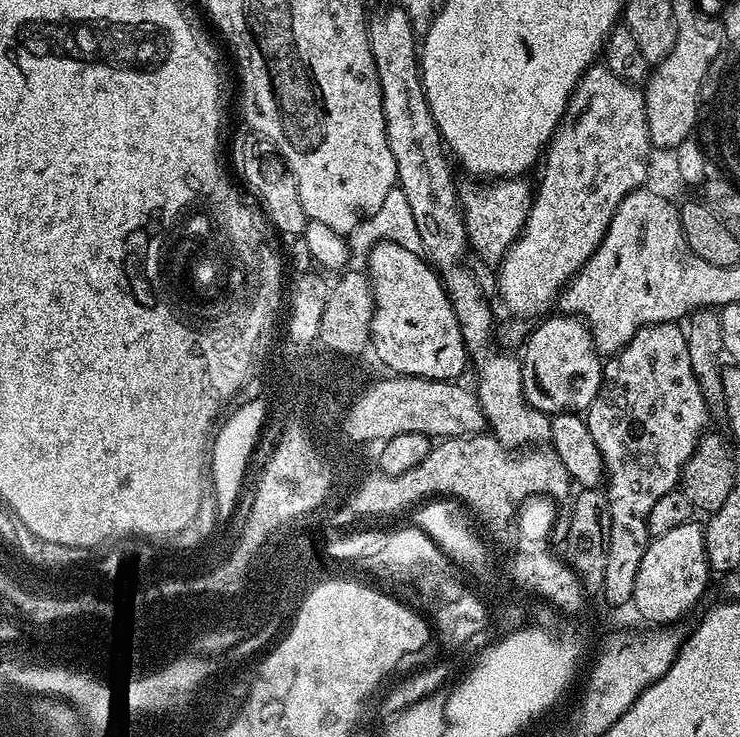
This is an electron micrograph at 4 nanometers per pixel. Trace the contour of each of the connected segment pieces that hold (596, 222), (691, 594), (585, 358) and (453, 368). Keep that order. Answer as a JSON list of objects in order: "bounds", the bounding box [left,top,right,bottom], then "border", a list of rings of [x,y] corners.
[{"bounds":[496,62,653,318],"border":[[[597,62],[586,69],[576,84],[572,97],[568,99],[564,119],[560,121],[560,127],[552,135],[552,142],[546,149],[542,160],[544,173],[540,176],[540,185],[535,185],[532,209],[528,211],[524,230],[498,264],[500,277],[496,284],[513,317],[540,318],[549,311],[547,308],[551,304],[553,307],[557,303],[568,281],[592,257],[594,250],[598,250],[610,226],[610,218],[614,218],[614,210],[618,210],[622,198],[645,187],[648,155],[653,155],[653,152],[643,91],[615,76],[603,63]]]},{"bounds":[632,522,710,626],"border":[[[696,522],[675,526],[661,536],[649,539],[646,554],[638,566],[638,578],[634,578],[632,604],[656,626],[672,626],[680,620],[700,599],[708,588],[710,569],[706,558],[706,542],[703,527]]]},{"bounds":[520,314,603,416],"border":[[[571,314],[555,315],[539,321],[523,345],[524,356],[520,358],[523,392],[535,409],[551,416],[584,412],[601,385],[603,359],[583,319]]]},{"bounds":[366,241,470,382],"border":[[[382,241],[373,245],[371,252],[367,255],[366,275],[369,283],[372,284],[372,339],[370,341],[371,351],[376,351],[376,356],[389,369],[392,374],[402,376],[421,376],[424,380],[450,380],[453,382],[461,379],[460,375],[467,369],[470,364],[468,349],[464,347],[464,339],[462,338],[462,330],[458,326],[458,318],[452,309],[450,298],[446,294],[444,284],[440,280],[440,273],[428,263],[423,255],[411,253],[403,247],[395,245],[394,242]]]}]

